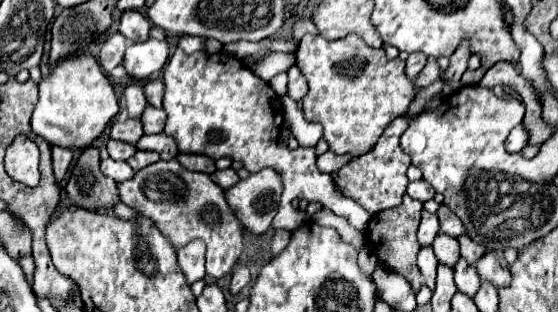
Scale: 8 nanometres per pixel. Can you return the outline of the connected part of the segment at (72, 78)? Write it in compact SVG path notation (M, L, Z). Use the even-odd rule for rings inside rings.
M92 55L66 57L56 63L46 77L40 79L40 101L32 113L32 131L52 145L56 181L64 179L74 157L72 149L66 147L88 147L96 137L100 137L116 113L118 99L114 95L114 89Z

